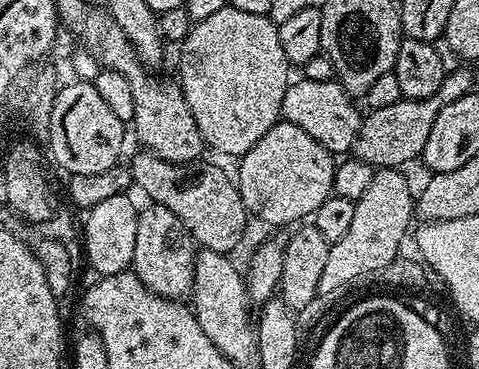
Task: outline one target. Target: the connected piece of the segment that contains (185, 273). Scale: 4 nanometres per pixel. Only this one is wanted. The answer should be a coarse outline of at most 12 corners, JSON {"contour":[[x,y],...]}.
{"contour":[[162,205],[138,211],[131,271],[154,293],[183,300],[197,248]]}

